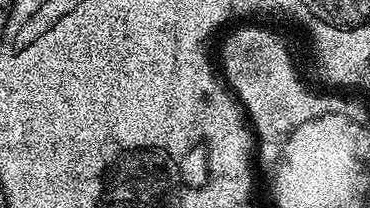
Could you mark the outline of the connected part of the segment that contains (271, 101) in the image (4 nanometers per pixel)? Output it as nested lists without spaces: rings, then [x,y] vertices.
[[[253,21],[246,23],[249,24],[235,28],[221,43],[223,79],[255,132],[255,151],[260,166],[262,163],[266,169],[272,169],[277,166],[283,145],[299,125],[307,125],[307,121],[315,121],[315,117],[332,111],[348,112],[350,107],[347,100],[337,96],[340,94],[324,95],[321,91],[312,91],[301,80],[297,63],[289,52],[289,43],[279,32],[269,27],[256,27]]]

